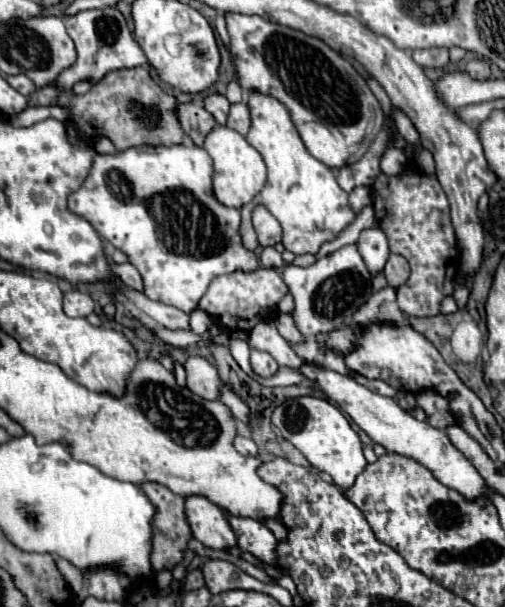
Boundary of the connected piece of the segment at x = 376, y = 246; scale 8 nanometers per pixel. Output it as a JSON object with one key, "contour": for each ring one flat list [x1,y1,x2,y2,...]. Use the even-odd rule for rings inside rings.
{"contour":[[378,227,364,229,358,239,358,253,362,255,370,275,378,275,384,269,388,255,390,255,388,239,386,239,384,231]]}

